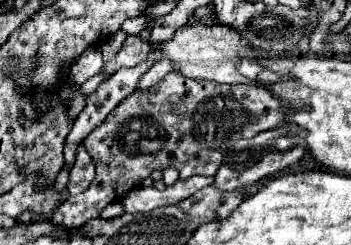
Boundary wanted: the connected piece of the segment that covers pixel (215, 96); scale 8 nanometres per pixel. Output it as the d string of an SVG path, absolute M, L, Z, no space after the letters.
M176 71L168 73L158 85L130 93L84 139L84 147L96 165L96 177L84 193L64 199L50 219L68 229L80 227L88 219L98 217L106 205L122 199L156 169L164 171L174 167L180 179L216 175L236 139L248 139L260 131L280 127L286 119L284 109L286 103L280 97L254 83L226 85L188 79Z

